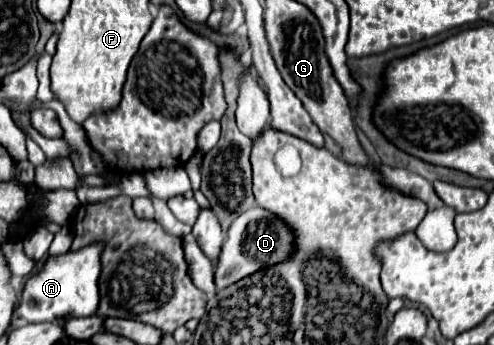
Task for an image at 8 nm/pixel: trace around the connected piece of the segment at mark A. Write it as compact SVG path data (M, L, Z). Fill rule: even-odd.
M95 243L79 251L69 251L59 257L47 257L43 265L29 277L23 289L19 317L27 323L43 323L53 319L95 315L99 305L97 281L101 275L101 261L99 261L101 251L103 251L103 245Z

